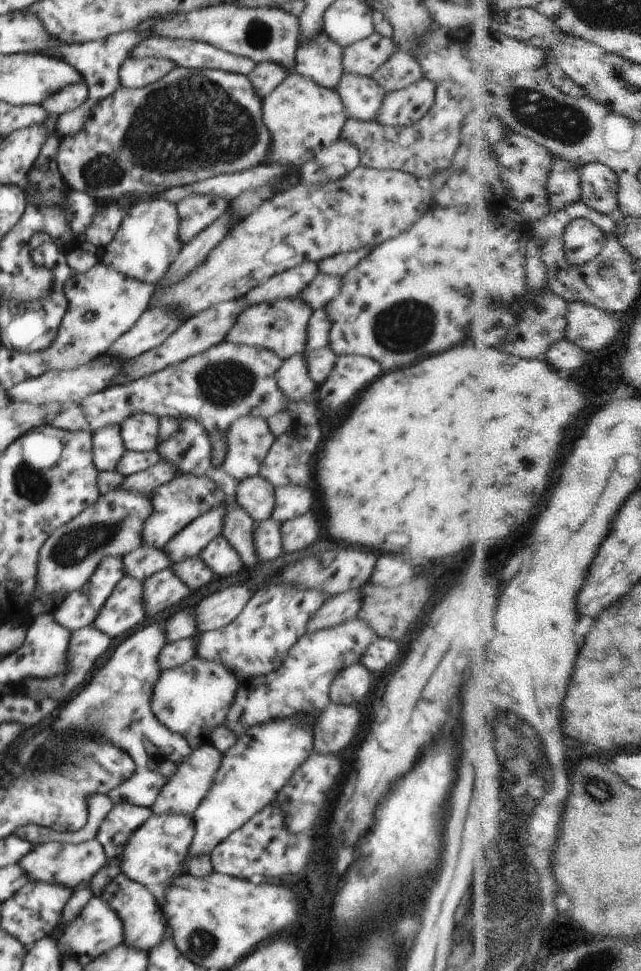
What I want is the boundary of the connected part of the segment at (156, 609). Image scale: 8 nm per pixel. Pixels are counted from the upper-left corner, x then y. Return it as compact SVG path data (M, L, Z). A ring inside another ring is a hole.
M171 567L155 572L142 581L144 584L144 608L146 616L154 618L155 614L178 606L190 594L190 589Z

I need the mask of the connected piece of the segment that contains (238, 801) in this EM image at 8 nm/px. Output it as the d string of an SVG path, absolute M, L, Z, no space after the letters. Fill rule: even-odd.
M306 716L276 718L270 722L256 724L254 728L248 728L244 734L240 734L236 744L224 752L220 770L216 772L216 778L210 786L210 792L200 802L198 810L192 814L195 832L185 862L194 856L211 854L214 847L218 846L229 834L246 824L246 821L250 820L252 816L256 816L262 808L274 802L278 792L282 790L282 786L290 780L294 770L306 762L306 758L310 754L312 754L312 722Z

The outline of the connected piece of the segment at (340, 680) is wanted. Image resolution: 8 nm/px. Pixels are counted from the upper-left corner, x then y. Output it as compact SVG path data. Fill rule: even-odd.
M354 663L346 670L338 671L329 688L330 700L338 704L358 704L362 702L372 688L372 676L366 666Z

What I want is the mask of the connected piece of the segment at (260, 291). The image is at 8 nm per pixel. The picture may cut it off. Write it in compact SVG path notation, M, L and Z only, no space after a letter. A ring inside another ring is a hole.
M310 261L303 262L294 268L272 276L264 284L252 288L242 298L238 298L238 302L242 300L249 307L288 297L298 297L298 294L318 274L318 263Z

